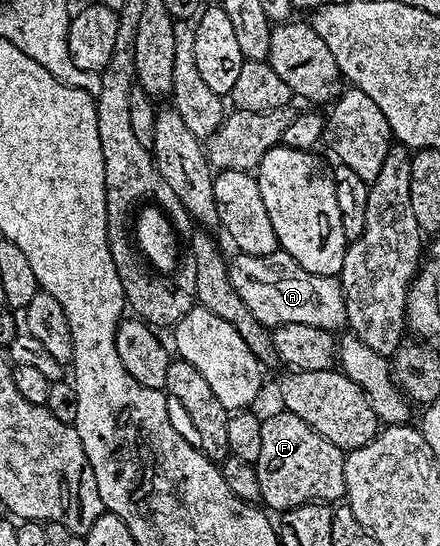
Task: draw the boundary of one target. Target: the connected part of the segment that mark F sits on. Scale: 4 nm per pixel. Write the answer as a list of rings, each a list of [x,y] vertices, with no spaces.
[[[278,412],[272,418],[269,416],[263,418],[263,427],[261,428],[261,456],[255,461],[255,471],[257,478],[261,480],[261,502],[268,511],[282,512],[291,510],[295,506],[300,506],[306,502],[322,502],[324,504],[335,504],[345,495],[345,454],[344,451],[337,448],[337,444],[329,444],[329,440],[325,440],[325,436],[321,436],[312,426],[305,424],[305,420],[301,420],[301,416],[293,416],[286,412]]]

